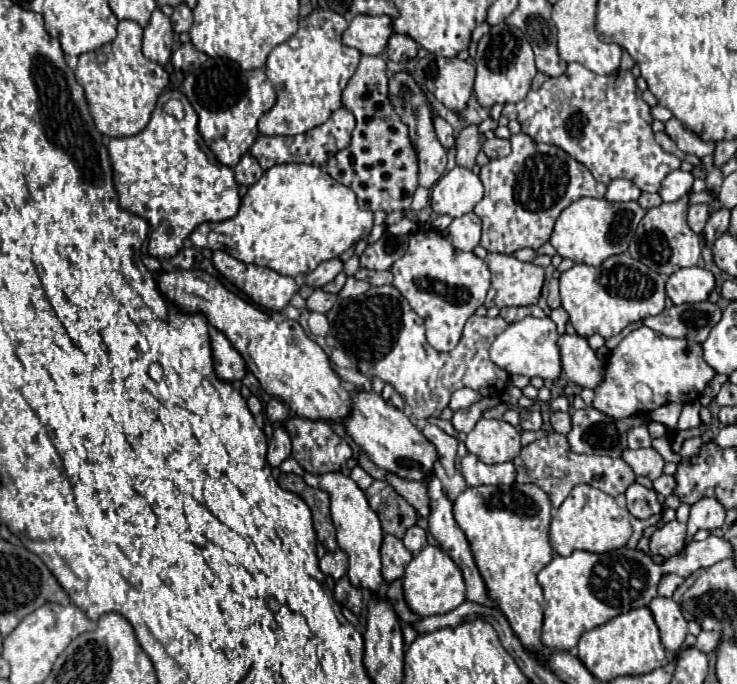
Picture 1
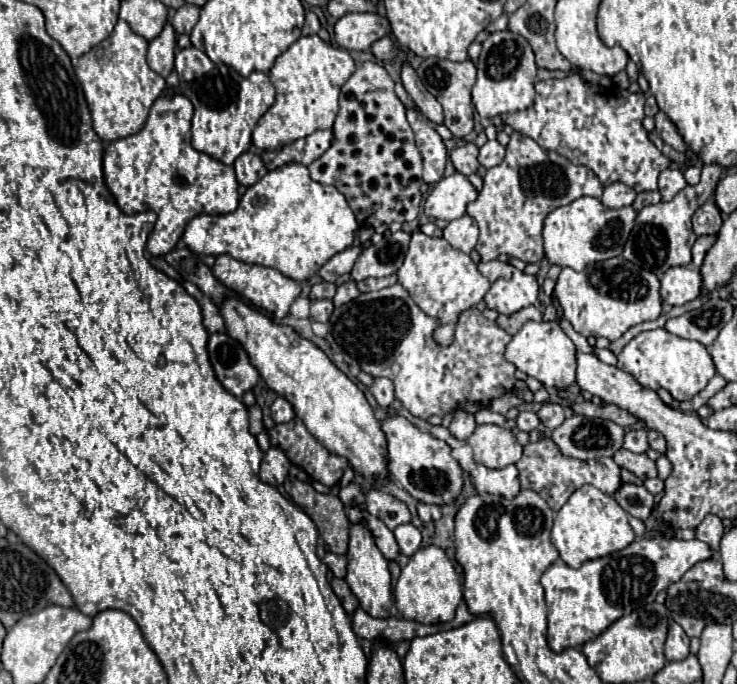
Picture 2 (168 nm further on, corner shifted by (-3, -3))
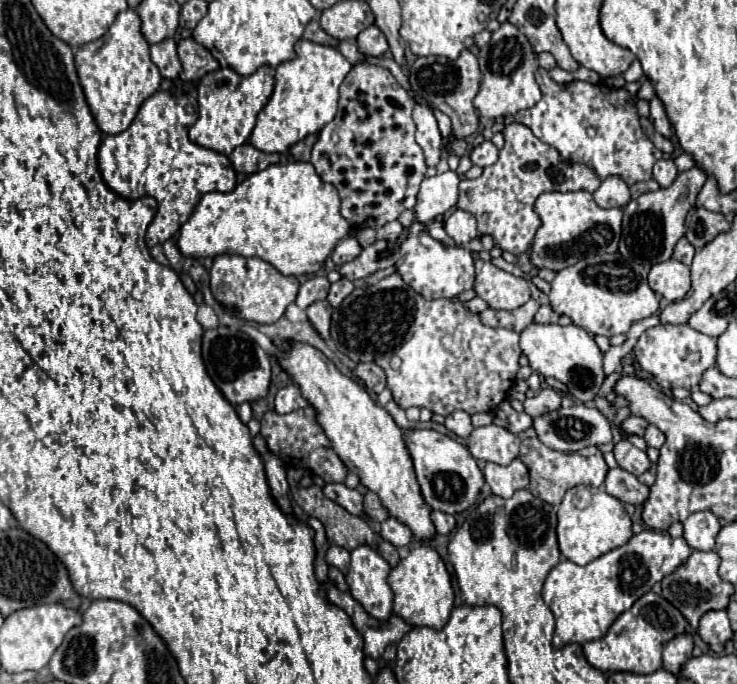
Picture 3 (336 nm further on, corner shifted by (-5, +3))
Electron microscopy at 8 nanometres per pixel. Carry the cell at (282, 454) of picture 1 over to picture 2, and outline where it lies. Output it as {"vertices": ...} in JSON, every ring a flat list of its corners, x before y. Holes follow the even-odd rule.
{"vertices":[[270,448,264,454,262,466,260,466,260,480,278,488,284,484,288,470,290,470,290,462,288,462,286,454,280,448]]}

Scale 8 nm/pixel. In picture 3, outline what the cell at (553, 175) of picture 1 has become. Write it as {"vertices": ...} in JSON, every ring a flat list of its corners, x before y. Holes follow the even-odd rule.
{"vertices":[[512,122,504,128,506,144,500,150,496,164,486,166,482,176,476,180,460,182,458,206,468,210,478,220,478,238,492,236,496,246,512,254,524,254,530,250,532,240,542,226,540,216,534,210,534,202,544,192,596,192,602,180,586,164,572,164,562,160,556,148,540,142,530,128]]}

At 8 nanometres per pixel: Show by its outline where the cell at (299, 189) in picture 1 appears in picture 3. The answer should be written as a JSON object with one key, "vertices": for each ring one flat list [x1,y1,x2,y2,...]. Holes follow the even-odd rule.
{"vertices":[[284,162,272,164,262,172,250,174,244,182,236,186,234,192,210,192,204,194,194,208,188,222,180,228,178,248,186,256,218,256,226,252,238,256,256,256,270,262,278,272,286,276,314,274,324,266,334,246,350,234,350,222,340,214,340,196,336,188,324,182,310,162]]}

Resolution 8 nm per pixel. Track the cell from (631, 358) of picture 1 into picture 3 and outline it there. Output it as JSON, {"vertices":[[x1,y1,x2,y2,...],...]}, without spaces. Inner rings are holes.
{"vertices":[[658,324,640,336,634,346,636,362,654,374,662,388,694,388,700,384,702,374,716,362,716,340,692,330,688,324]]}

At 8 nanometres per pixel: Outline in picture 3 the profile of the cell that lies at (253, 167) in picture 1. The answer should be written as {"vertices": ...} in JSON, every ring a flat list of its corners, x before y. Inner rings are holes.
{"vertices":[[242,144,230,154,230,162,240,174,254,174,274,164,274,156,256,150,252,144]]}

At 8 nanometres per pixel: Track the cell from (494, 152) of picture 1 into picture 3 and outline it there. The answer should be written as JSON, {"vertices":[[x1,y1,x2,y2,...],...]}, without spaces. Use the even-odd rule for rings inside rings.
{"vertices":[[484,140,480,146,476,146,474,150,472,150,472,154,470,154,470,158,472,158,472,162,474,164,478,164,478,166,490,166,490,164,494,164,496,160,498,160,498,148,490,142,490,140]]}

